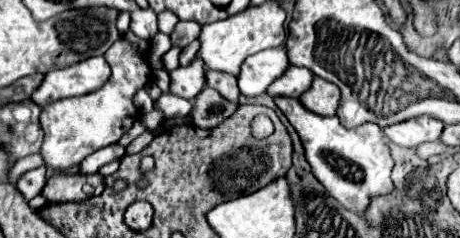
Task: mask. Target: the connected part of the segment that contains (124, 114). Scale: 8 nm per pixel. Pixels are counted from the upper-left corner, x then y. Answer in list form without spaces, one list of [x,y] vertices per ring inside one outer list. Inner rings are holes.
[[[126,32],[104,54],[104,58],[108,60],[112,68],[112,74],[102,88],[98,88],[96,92],[78,96],[78,98],[56,100],[42,110],[40,124],[46,136],[44,136],[44,144],[40,152],[44,156],[46,166],[58,172],[76,170],[78,164],[88,154],[104,146],[116,144],[122,138],[122,134],[130,130],[130,126],[138,118],[138,108],[134,106],[132,98],[152,78],[148,54],[150,54],[150,40],[142,40],[140,36],[134,36],[134,32]]]

